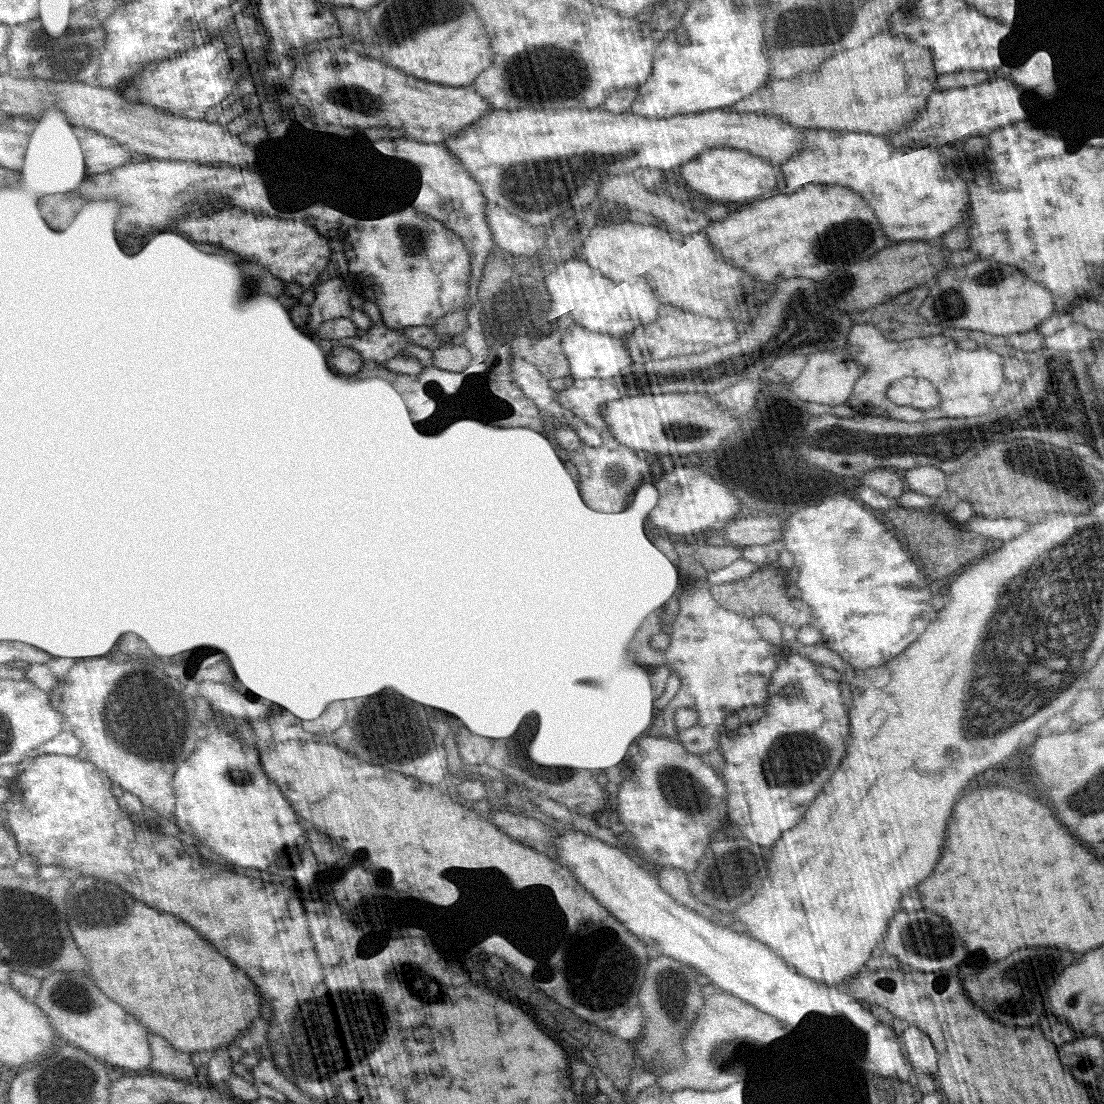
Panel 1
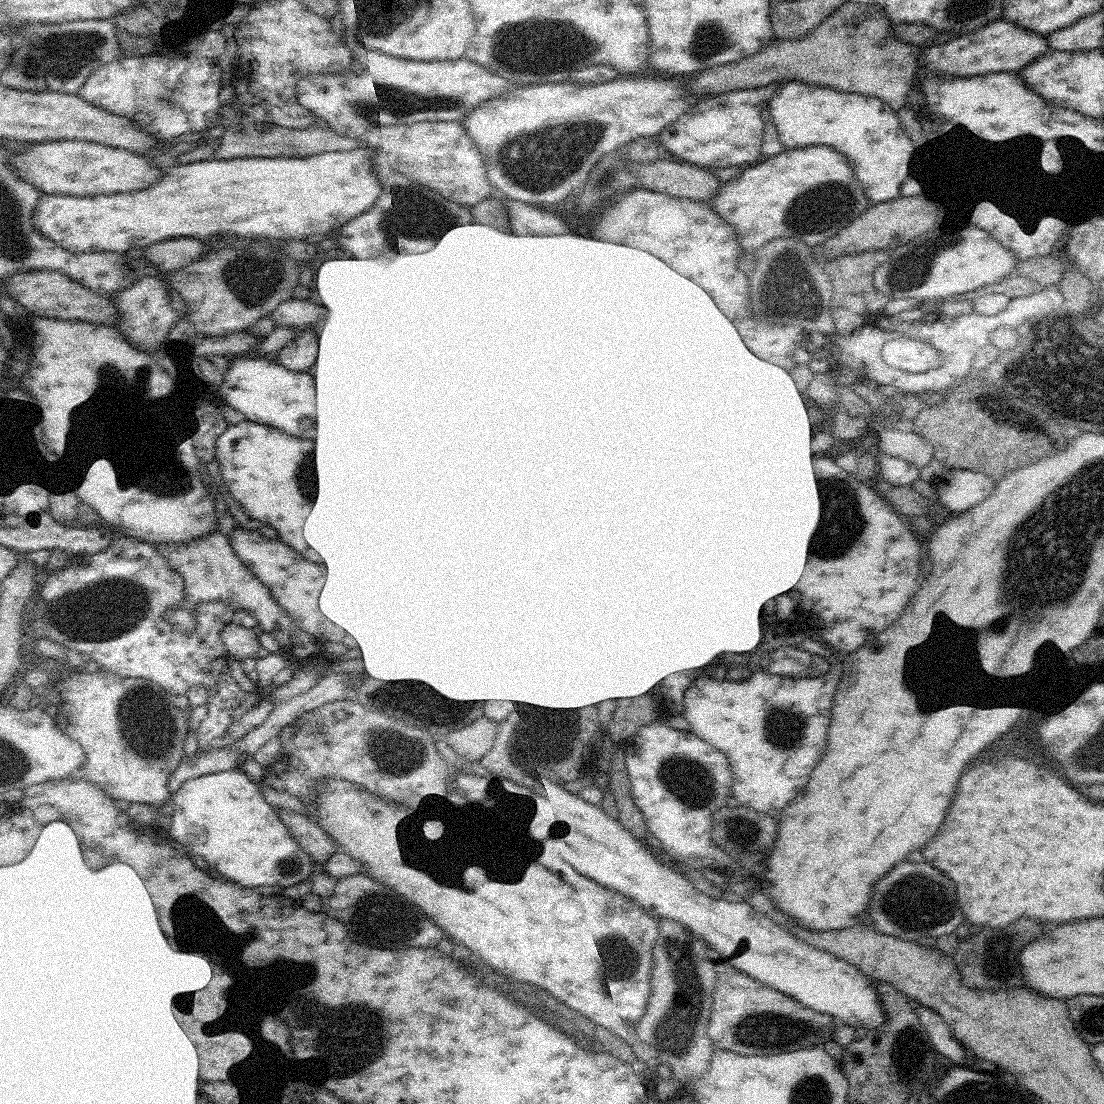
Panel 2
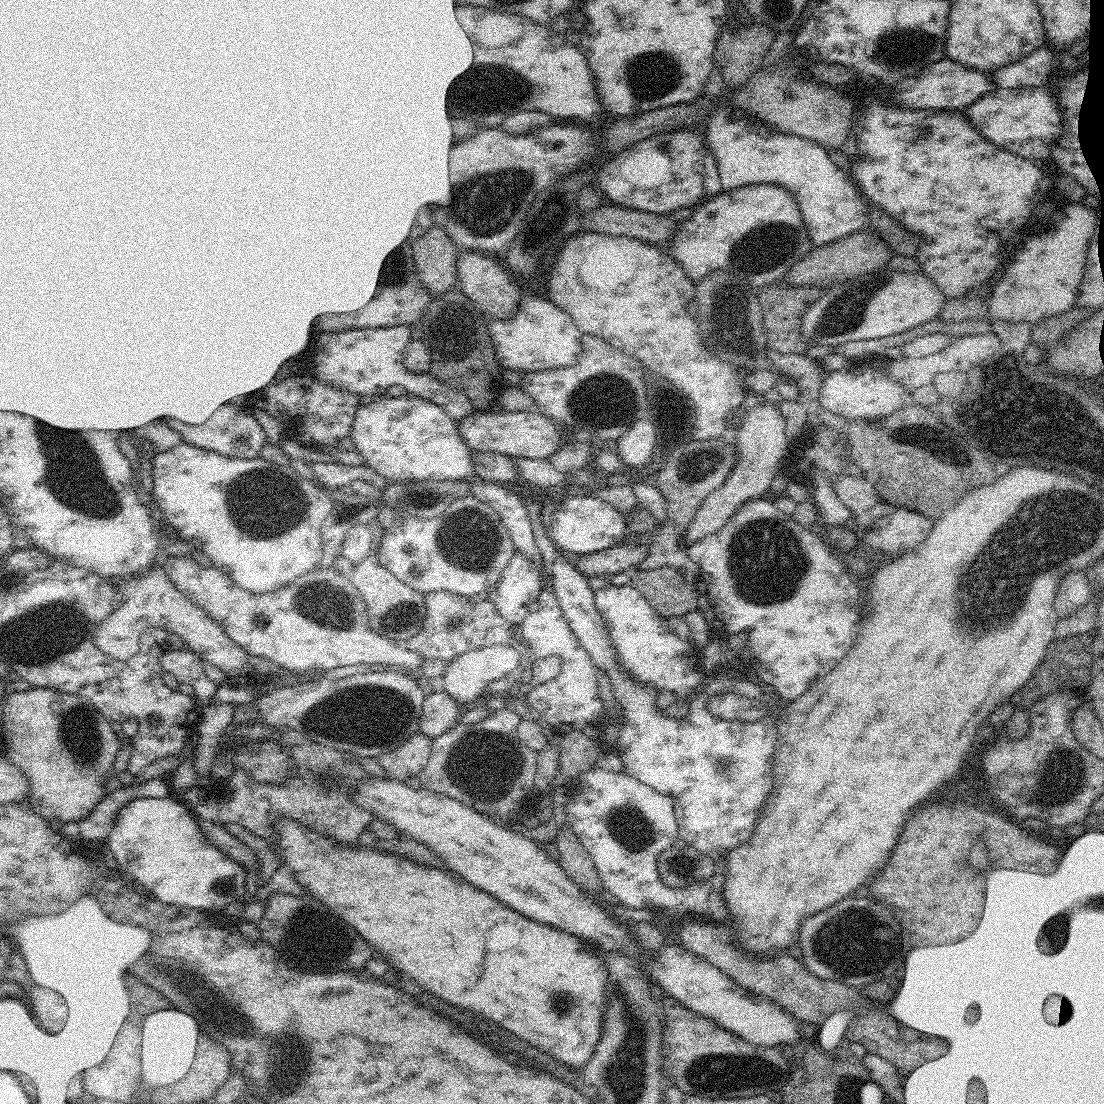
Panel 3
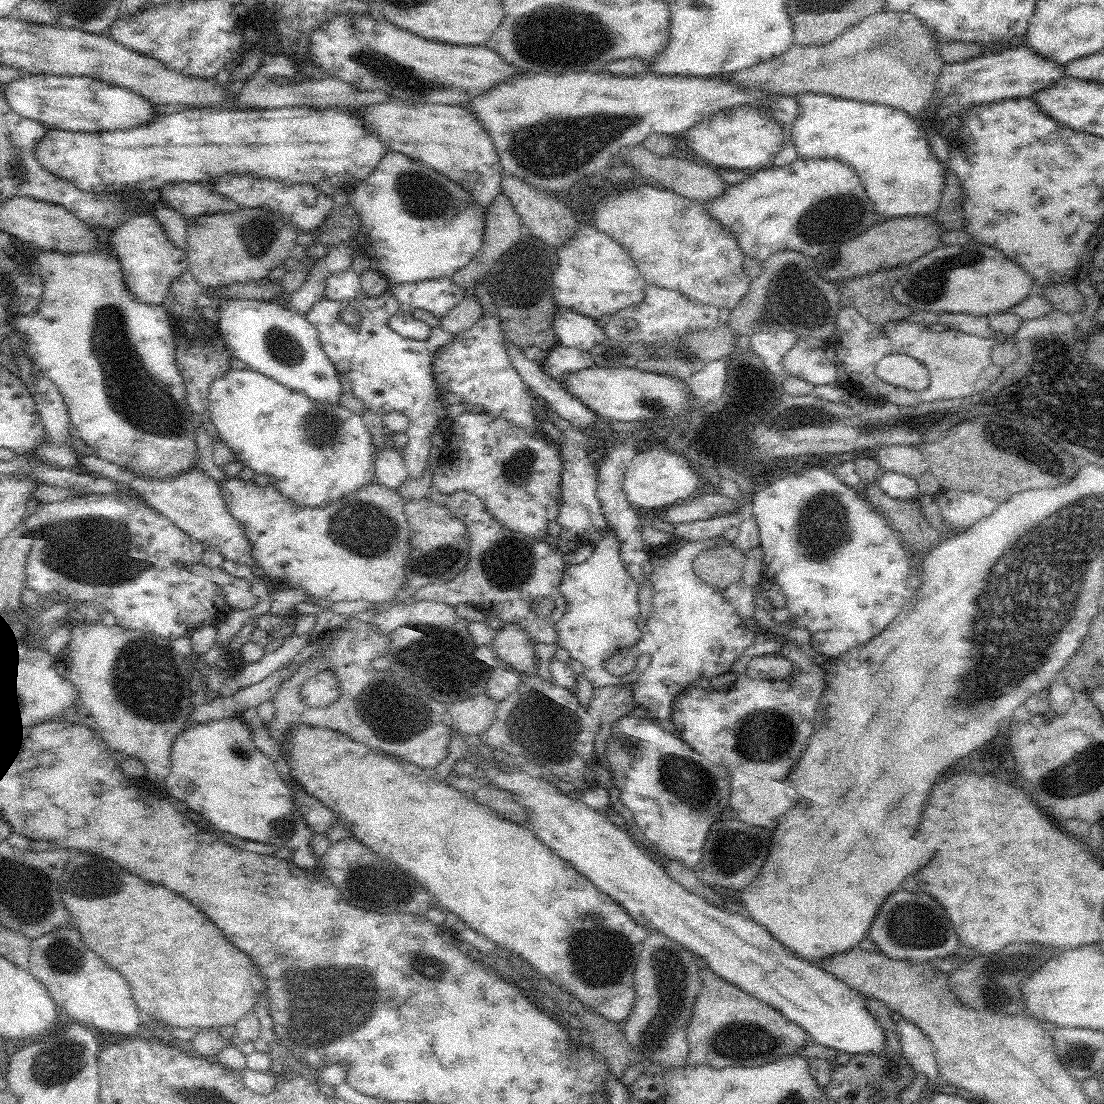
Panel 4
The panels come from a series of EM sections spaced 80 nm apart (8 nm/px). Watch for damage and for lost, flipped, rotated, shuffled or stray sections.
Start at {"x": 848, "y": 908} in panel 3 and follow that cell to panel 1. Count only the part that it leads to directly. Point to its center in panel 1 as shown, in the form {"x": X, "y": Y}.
{"x": 919, "y": 940}

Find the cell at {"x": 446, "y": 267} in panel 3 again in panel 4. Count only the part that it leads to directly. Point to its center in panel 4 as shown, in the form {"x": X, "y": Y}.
{"x": 504, "y": 227}

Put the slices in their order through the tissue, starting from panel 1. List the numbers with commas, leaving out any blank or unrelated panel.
1, 4, 2, 3

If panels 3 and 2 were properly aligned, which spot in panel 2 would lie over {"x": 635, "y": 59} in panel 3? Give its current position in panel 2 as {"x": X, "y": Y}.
{"x": 697, "y": 17}

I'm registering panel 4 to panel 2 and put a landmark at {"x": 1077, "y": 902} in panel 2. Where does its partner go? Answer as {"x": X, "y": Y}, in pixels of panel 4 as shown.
{"x": 1070, "y": 935}

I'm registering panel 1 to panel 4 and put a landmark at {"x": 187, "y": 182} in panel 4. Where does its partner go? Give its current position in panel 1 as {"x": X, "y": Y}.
{"x": 180, "y": 229}

